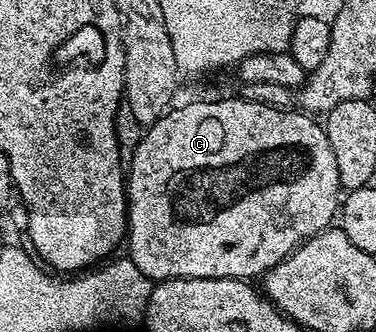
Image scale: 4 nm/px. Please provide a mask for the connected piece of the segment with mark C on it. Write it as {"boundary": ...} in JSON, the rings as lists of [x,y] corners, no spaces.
{"boundary":[[[239,96],[233,98],[222,98],[219,102],[190,102],[187,106],[175,105],[173,108],[167,109],[166,113],[158,119],[143,133],[142,138],[138,142],[138,147],[134,149],[134,153],[128,158],[128,173],[126,174],[126,224],[128,227],[128,246],[130,242],[129,261],[136,264],[136,268],[140,268],[140,272],[144,272],[144,276],[153,280],[155,283],[163,282],[169,278],[241,278],[243,280],[254,280],[259,276],[265,275],[267,270],[273,268],[276,264],[280,264],[280,260],[284,260],[290,253],[306,242],[312,236],[316,236],[320,231],[327,229],[337,219],[340,209],[340,195],[343,193],[340,184],[340,172],[336,172],[336,158],[332,156],[332,144],[328,144],[328,136],[325,129],[321,125],[318,126],[313,117],[305,112],[299,112],[297,109],[282,109],[280,107],[272,107],[264,103],[249,103],[248,100]]]}

